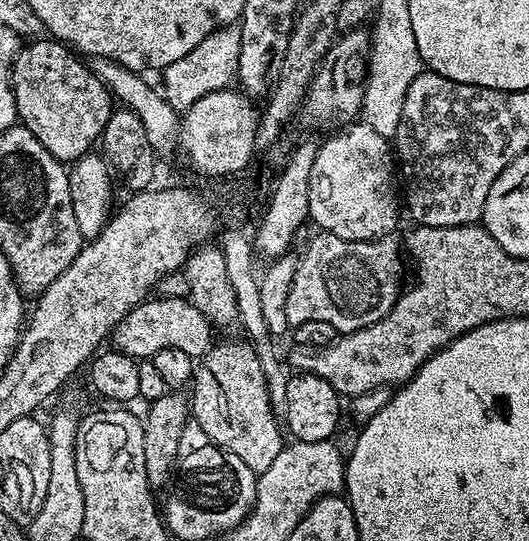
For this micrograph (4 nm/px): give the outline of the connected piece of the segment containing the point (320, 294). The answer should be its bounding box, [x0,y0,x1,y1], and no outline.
[285,232,403,335]

